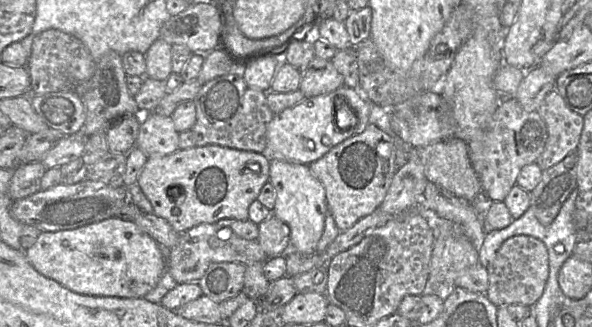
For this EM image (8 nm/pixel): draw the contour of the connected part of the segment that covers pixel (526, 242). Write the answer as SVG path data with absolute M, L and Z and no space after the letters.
M516 235L508 238L498 249L494 260L487 267L488 299L498 308L519 304L533 307L543 294L549 276L549 258L545 244L532 236Z

